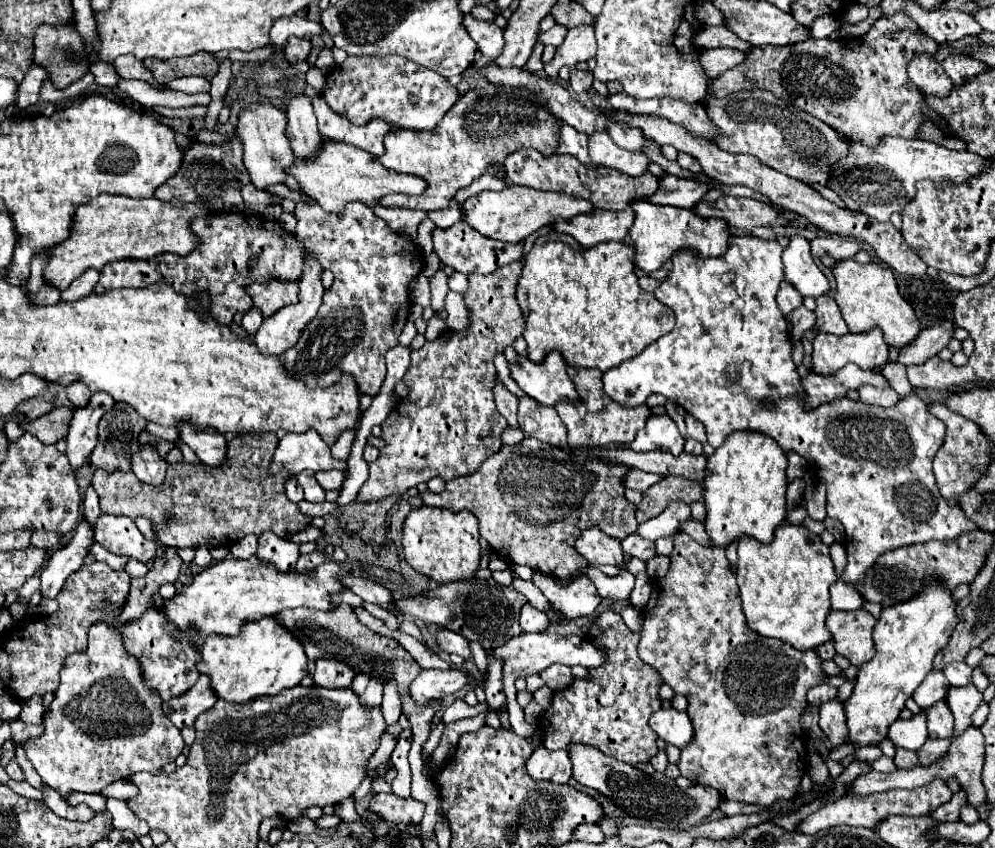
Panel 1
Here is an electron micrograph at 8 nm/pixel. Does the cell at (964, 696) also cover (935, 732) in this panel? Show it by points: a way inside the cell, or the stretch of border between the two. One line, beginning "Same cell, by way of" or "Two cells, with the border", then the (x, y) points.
Two cells, with the border (945, 700), (946, 705), (948, 705), (948, 709), (952, 712), (954, 718), (955, 735)

